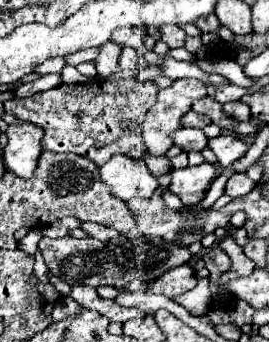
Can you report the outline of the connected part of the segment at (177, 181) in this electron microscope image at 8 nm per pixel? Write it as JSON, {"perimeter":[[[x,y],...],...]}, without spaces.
{"perimeter":[[[204,161],[202,165],[196,165],[196,167],[172,169],[170,177],[172,177],[172,183],[168,189],[174,195],[178,195],[186,207],[190,207],[190,205],[198,205],[204,199],[210,183],[216,177],[216,169],[214,165]]]}

